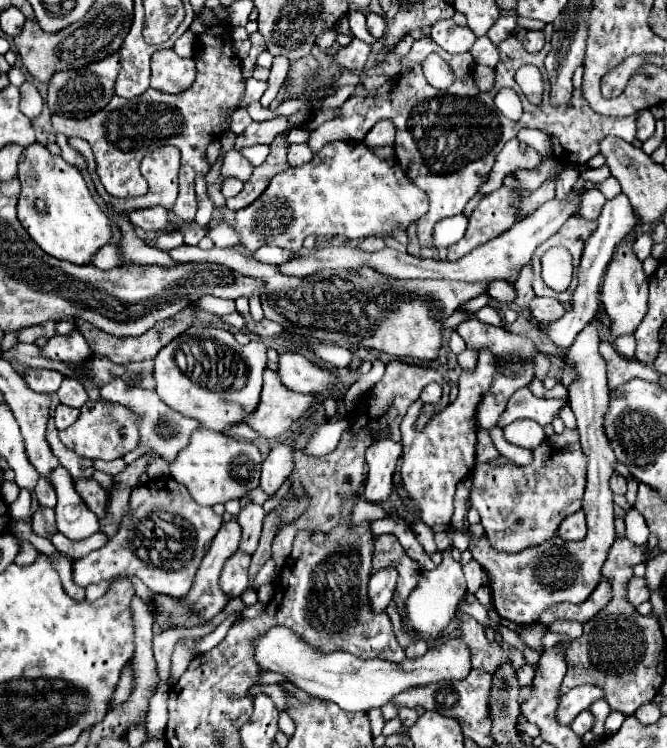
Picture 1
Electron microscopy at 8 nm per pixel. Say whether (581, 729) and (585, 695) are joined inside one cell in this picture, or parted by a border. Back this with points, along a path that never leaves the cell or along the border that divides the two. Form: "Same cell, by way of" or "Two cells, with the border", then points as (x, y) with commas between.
Two cells, with the border (570, 726), (572, 726), (573, 721), (577, 718), (577, 715), (580, 715), (582, 712), (590, 710)

